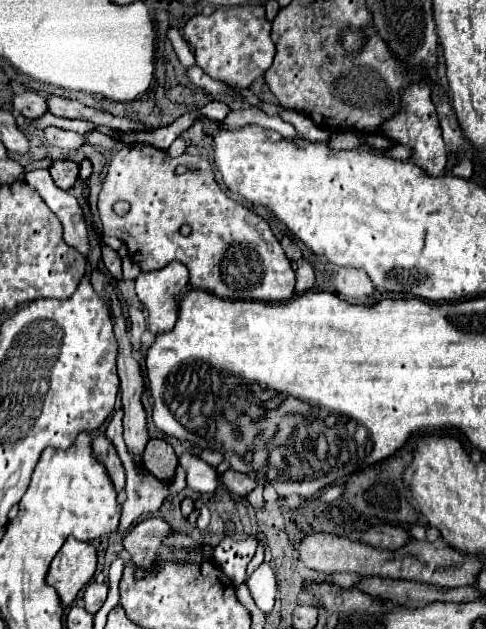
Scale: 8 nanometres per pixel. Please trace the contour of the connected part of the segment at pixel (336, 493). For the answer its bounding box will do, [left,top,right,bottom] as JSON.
[321,483,345,503]

